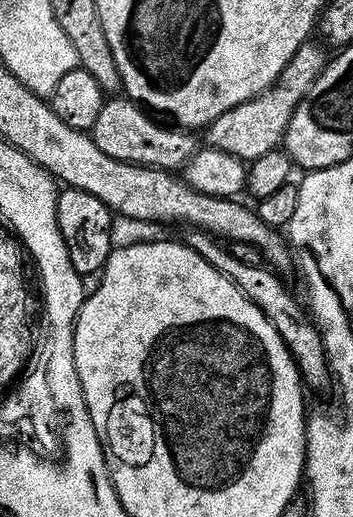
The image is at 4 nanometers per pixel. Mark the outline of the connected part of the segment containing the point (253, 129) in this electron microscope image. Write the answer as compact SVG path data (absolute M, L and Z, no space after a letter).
M309 37L302 45L298 45L296 52L286 61L276 80L267 88L226 109L207 124L207 142L215 147L223 148L232 155L237 155L241 161L257 159L259 155L279 148L298 101L308 92L312 82L324 70L326 54L324 55L323 45L325 44L315 43L314 40L315 38Z

